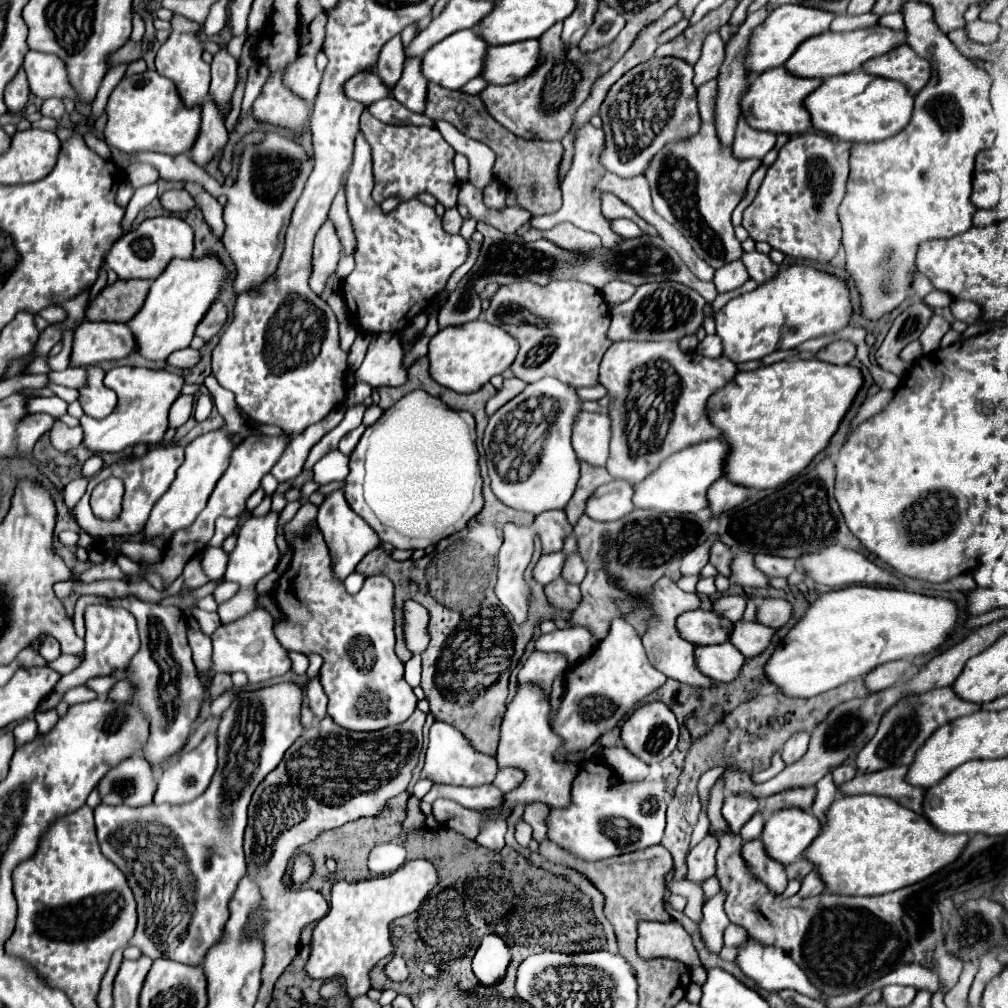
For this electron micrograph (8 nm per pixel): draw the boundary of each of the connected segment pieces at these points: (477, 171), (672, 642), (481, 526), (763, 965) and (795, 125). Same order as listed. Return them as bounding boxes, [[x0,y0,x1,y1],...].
[[435,120,495,190],[643,578,713,688],[465,484,535,550],[723,924,825,1000],[741,66,821,134]]

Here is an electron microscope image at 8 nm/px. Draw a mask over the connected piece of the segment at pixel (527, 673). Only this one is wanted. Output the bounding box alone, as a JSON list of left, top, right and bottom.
[519,652,565,694]

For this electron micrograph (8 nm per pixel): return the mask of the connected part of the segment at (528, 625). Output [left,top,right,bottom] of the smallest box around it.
[357,550,541,758]

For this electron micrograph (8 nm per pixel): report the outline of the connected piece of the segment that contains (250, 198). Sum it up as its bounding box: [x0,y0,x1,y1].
[223,132,311,294]

